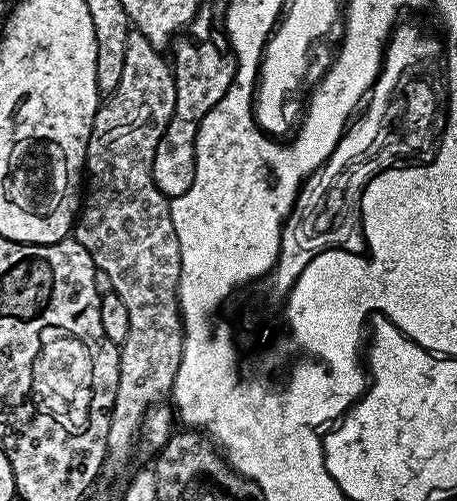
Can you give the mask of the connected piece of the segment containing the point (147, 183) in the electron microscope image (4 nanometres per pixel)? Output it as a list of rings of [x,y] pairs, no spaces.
[[[136,29],[130,30],[129,36],[127,37],[127,53],[123,61],[123,78],[119,80],[119,89],[112,91],[104,102],[98,106],[97,116],[93,119],[93,128],[91,129],[89,144],[85,150],[85,171],[87,172],[88,190],[84,192],[81,209],[77,216],[75,238],[79,245],[83,245],[83,249],[87,249],[87,253],[92,257],[98,272],[100,272],[104,278],[105,275],[109,278],[108,286],[121,298],[123,305],[127,305],[127,313],[131,317],[131,330],[127,333],[127,341],[120,344],[119,389],[115,389],[115,401],[111,409],[111,425],[107,429],[107,459],[110,464],[125,463],[132,457],[133,447],[135,451],[139,443],[141,426],[145,420],[145,414],[149,412],[150,407],[160,404],[162,400],[164,400],[161,399],[164,395],[166,398],[166,396],[172,392],[175,373],[179,373],[179,361],[183,357],[181,307],[177,303],[177,286],[182,279],[181,246],[179,245],[179,237],[175,231],[175,225],[171,221],[170,200],[166,199],[163,193],[159,193],[159,189],[155,185],[153,174],[151,173],[151,165],[155,161],[155,149],[159,145],[159,137],[163,137],[163,133],[175,113],[175,101],[177,100],[177,86],[173,80],[173,67],[171,66],[170,60],[168,63],[168,61],[164,59],[165,57],[162,52],[153,48],[151,41],[147,41],[147,37],[143,37],[140,31]]]

